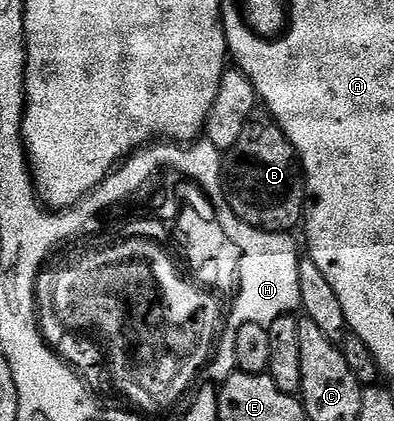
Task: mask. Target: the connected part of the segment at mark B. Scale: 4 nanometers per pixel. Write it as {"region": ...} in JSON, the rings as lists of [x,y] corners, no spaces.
{"region":[[[270,117],[259,118],[252,118],[247,124],[245,133],[241,133],[237,145],[233,145],[233,149],[226,152],[221,186],[232,209],[239,212],[241,221],[262,231],[291,233],[294,232],[294,227],[298,223],[300,226],[305,219],[305,204],[308,198],[303,168],[299,162],[299,155],[295,152],[295,146],[288,141],[275,120]]]}

